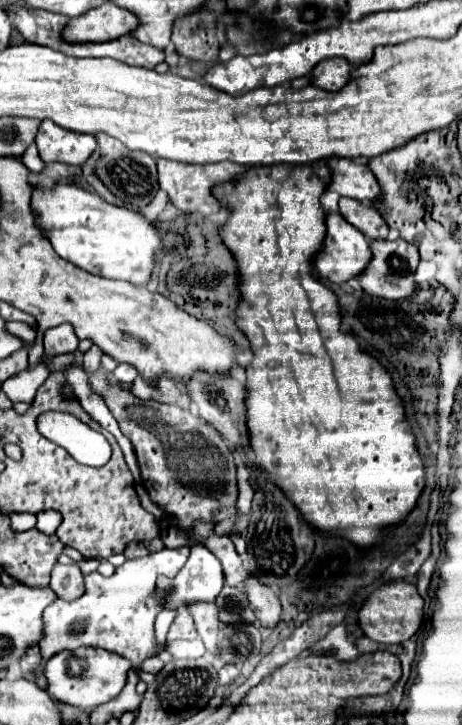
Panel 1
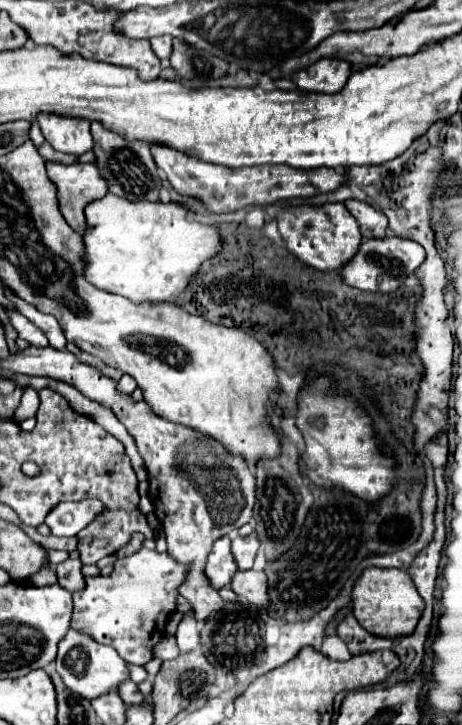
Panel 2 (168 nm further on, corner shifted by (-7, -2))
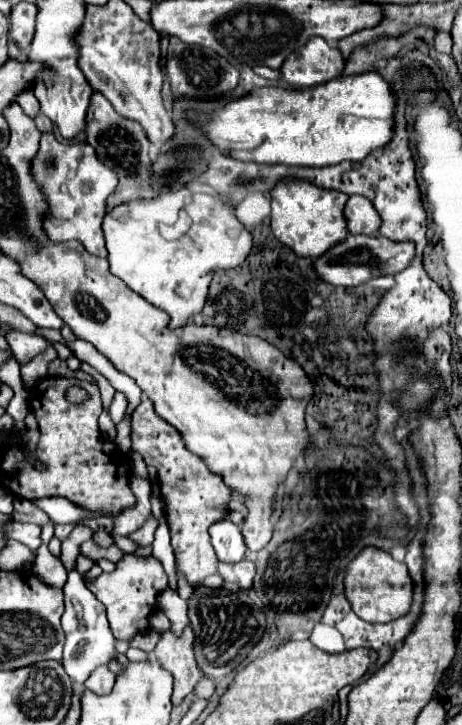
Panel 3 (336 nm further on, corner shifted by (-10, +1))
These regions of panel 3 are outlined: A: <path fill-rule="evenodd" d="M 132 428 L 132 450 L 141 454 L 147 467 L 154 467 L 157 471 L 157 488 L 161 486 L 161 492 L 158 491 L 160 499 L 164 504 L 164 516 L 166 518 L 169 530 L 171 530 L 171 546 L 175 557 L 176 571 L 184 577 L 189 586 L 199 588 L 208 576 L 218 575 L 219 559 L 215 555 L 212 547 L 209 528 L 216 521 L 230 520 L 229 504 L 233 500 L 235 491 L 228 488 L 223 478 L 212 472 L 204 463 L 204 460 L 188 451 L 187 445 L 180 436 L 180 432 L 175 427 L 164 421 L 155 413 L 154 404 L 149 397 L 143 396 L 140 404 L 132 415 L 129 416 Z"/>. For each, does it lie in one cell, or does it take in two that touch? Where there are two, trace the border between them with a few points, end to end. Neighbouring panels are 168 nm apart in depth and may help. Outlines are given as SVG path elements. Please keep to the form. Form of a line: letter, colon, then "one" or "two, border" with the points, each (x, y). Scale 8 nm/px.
A: one

